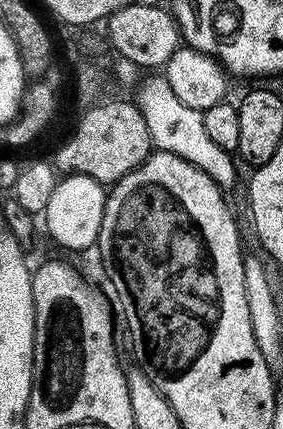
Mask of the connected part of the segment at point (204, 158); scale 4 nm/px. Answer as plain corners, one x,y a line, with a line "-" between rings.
165,75
151,76
154,77
143,82
143,88
139,90
138,97
136,97
138,109
144,114
144,122
148,126
151,145
155,149
171,152
192,162
192,166
204,170
204,174
208,174
208,178
215,180
219,188
229,190
238,176
237,170
234,169
235,157
212,142
211,136
204,128
202,110
193,109
180,102
180,98
176,98

